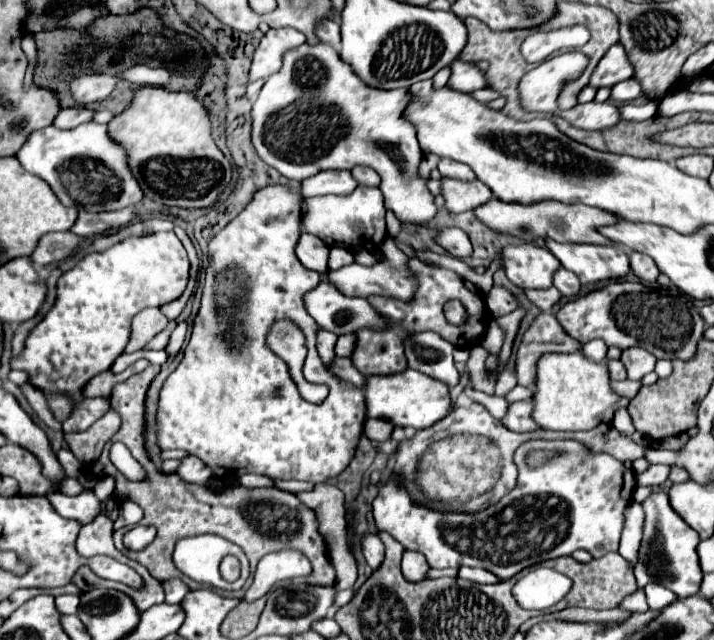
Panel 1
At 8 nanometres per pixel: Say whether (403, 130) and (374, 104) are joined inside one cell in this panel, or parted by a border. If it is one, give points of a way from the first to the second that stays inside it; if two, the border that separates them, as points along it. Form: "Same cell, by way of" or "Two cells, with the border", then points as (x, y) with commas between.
Same cell, by way of (386, 121)

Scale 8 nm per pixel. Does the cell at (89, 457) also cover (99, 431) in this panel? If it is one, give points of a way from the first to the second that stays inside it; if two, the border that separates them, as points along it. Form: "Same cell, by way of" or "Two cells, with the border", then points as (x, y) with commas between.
Same cell, by way of (89, 451)

